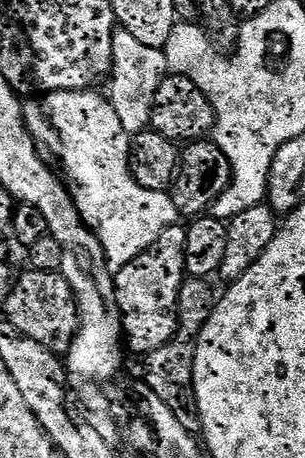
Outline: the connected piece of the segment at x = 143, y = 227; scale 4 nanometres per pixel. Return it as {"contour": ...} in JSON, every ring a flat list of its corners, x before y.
{"contour":[[128,133,113,134,111,142,113,142,113,152,97,154,97,152,81,150,81,154,73,154,73,158,69,158,69,162,57,162,53,169,62,178,69,195,73,197,75,208,85,221,85,226,97,237,101,250,105,254,105,265,109,267,110,271,116,272,122,266,131,264,131,260,135,260,135,256,139,256,144,250,151,248,151,244,155,244,155,240,159,240,159,232,178,225,179,215,172,197,168,193,139,188,139,184,135,184,129,166,131,136]]}

